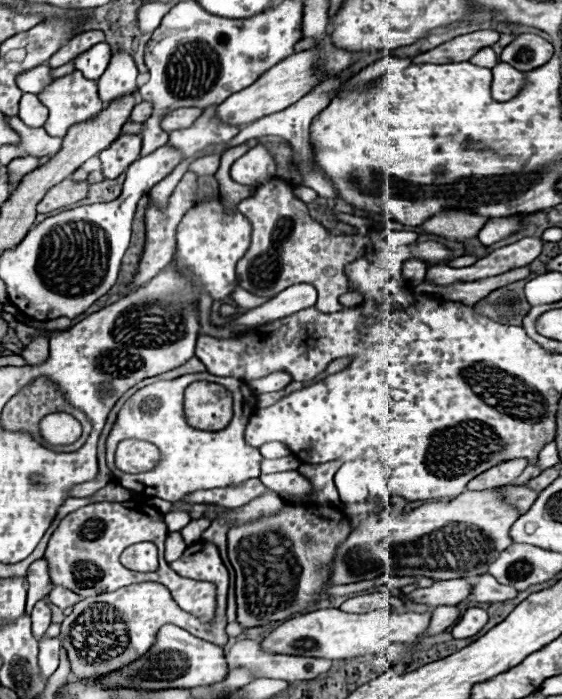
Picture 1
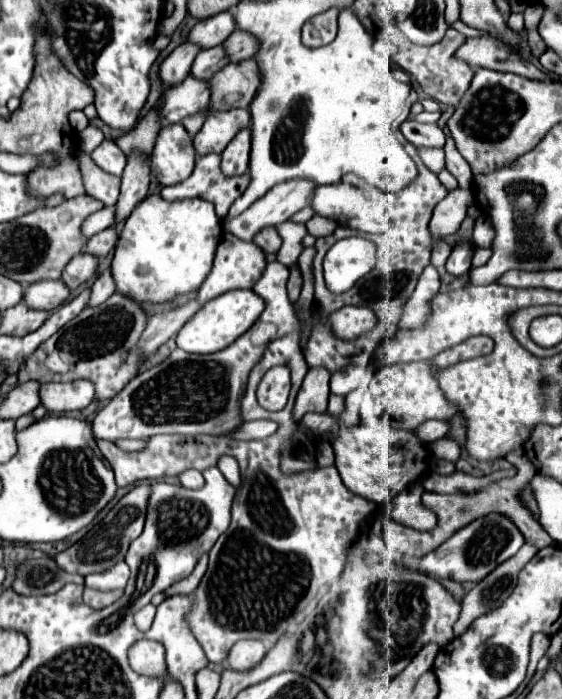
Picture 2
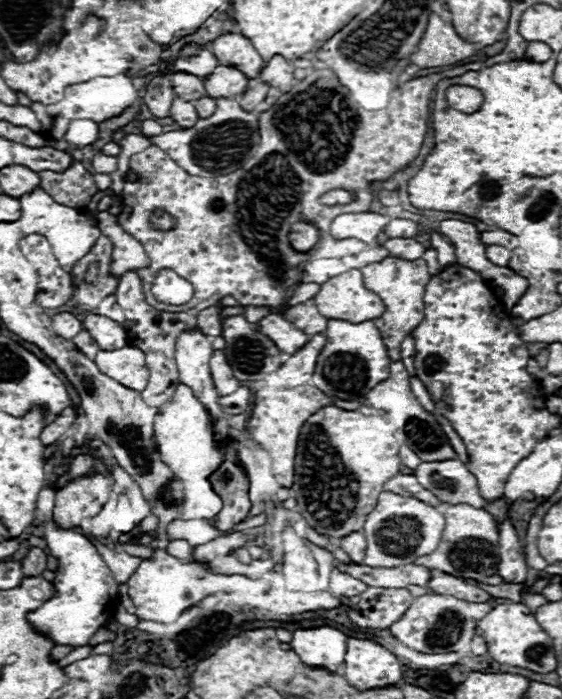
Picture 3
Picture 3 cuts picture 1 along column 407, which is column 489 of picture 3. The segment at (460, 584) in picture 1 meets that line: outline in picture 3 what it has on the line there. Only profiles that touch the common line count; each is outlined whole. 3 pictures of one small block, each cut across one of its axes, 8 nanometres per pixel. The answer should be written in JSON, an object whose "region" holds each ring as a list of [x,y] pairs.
{"region":[[[432,570],[428,588],[430,588],[432,592],[452,594],[452,596],[458,596],[460,600],[470,600],[470,602],[488,602],[488,600],[492,598],[492,596],[490,596],[488,592],[484,592],[482,588],[478,588],[478,586],[474,586],[474,584],[468,584],[468,582],[464,582],[462,578],[450,576],[450,574],[440,572],[440,570]]]}

